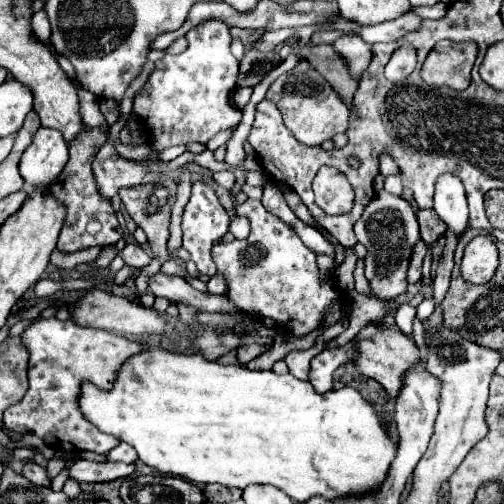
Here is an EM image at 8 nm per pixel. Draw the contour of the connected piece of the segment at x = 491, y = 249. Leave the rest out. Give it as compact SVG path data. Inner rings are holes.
M489 234L475 236L467 248L461 262L461 276L471 284L485 284L491 280L499 266L499 252L495 240Z

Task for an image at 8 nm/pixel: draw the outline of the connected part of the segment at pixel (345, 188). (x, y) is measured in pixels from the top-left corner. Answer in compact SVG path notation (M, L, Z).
M323 166L313 180L315 204L327 214L345 214L353 208L353 188L339 170Z

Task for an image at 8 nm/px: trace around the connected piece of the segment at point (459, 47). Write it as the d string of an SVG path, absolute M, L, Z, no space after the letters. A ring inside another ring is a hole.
M441 40L435 46L435 52L427 56L423 70L421 70L421 76L431 86L449 86L453 90L465 90L471 82L471 68L475 64L475 58L477 58L475 44L471 44L471 42L455 44L449 40Z

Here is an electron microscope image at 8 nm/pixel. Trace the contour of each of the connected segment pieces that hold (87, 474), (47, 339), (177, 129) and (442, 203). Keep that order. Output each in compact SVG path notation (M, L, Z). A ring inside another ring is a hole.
M77 460L73 464L73 468L69 470L69 476L79 480L79 482L87 482L87 484L95 484L95 482L111 482L111 480L123 480L129 478L135 472L135 464L125 464L125 462L89 462L89 460Z
M33 320L23 332L23 344L27 346L29 358L29 390L23 400L9 406L3 414L3 422L9 430L19 434L35 434L43 438L57 452L97 452L107 454L121 440L99 432L79 410L79 390L85 382L95 384L101 390L111 390L119 368L135 354L143 352L145 346L127 340L115 332L79 328L73 320Z
M207 20L199 24L197 30L189 30L185 34L189 46L179 56L163 56L159 62L155 62L155 70L151 72L145 88L141 94L137 94L133 102L133 112L145 122L145 128L149 134L149 148L153 150L147 160L143 162L159 162L159 152L169 146L185 146L189 142L201 142L207 144L217 132L233 128L241 122L241 110L231 104L231 86L235 86L239 76L239 60L231 54L231 34L229 26L221 20Z
M441 174L435 182L435 212L439 218L451 228L457 236L461 236L467 230L469 220L469 208L463 206L463 194L465 188L461 180L455 174Z

